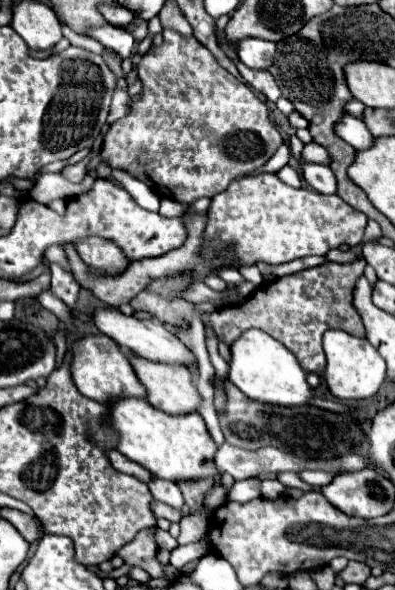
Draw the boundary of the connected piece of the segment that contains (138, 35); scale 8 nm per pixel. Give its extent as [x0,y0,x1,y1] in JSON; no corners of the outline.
[126,18,148,42]

